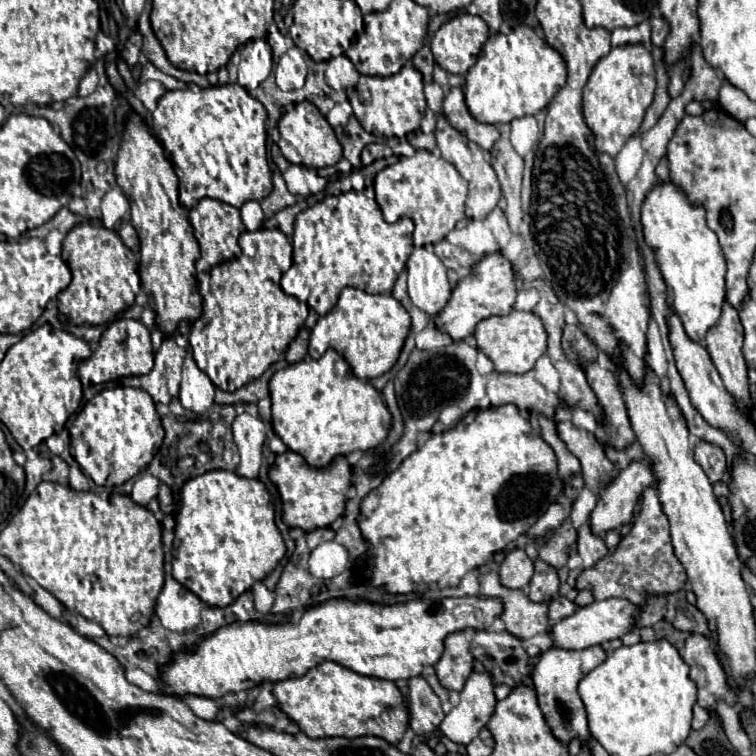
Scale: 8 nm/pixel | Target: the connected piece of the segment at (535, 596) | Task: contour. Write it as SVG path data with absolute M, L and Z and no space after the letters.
M537 559L535 561L535 575L533 575L529 587L531 587L529 599L533 603L549 603L551 599L555 599L559 595L557 571L551 565L547 565L545 561Z

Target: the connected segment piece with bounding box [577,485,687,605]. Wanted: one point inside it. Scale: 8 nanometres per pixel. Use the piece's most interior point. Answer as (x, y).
(644, 562)

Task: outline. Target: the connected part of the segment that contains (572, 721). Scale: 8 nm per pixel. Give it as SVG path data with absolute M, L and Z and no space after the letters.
M595 645L595 647L587 647L581 651L571 651L571 649L563 649L563 647L551 647L549 651L545 651L539 659L539 663L533 669L533 685L537 691L537 701L539 707L543 711L543 717L551 729L551 733L565 745L569 745L573 739L579 739L581 749L583 751L591 751L589 741L591 741L591 733L587 727L587 711L585 705L581 701L581 695L577 691L579 681L599 663L603 663L607 659L607 653L603 651L603 647Z

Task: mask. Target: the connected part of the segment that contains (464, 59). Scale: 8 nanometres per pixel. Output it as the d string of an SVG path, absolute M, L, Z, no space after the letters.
M463 13L443 23L431 39L435 61L447 73L465 75L475 65L481 47L489 37L489 27L481 17Z

